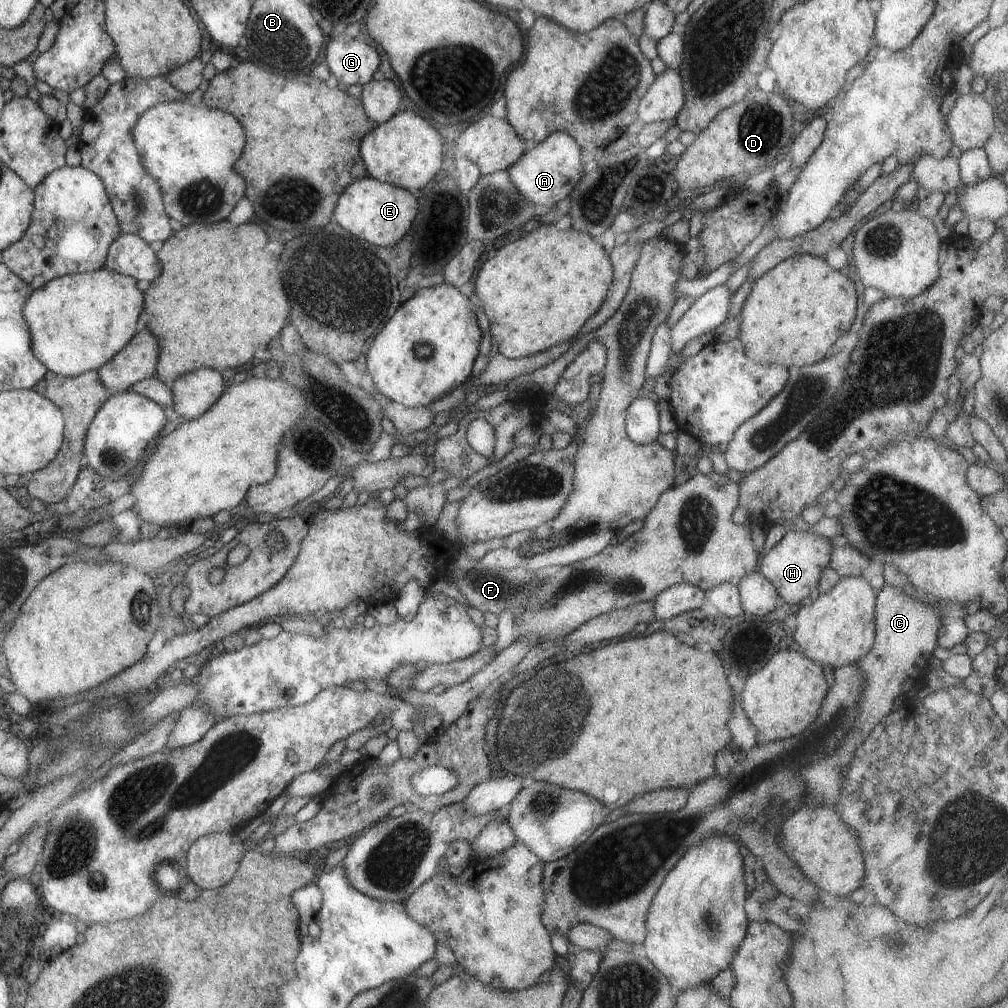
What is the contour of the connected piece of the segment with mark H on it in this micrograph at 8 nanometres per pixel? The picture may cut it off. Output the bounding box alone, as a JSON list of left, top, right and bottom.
[757,528,830,604]

